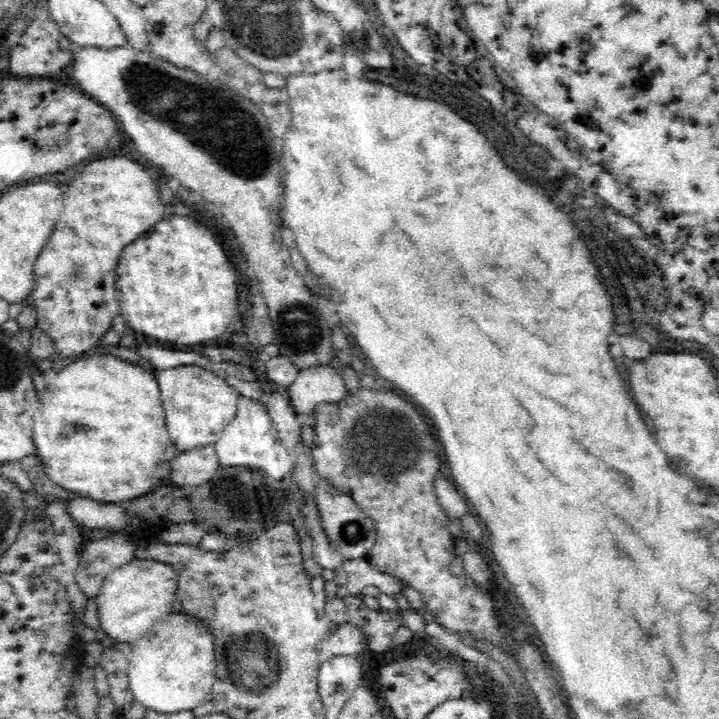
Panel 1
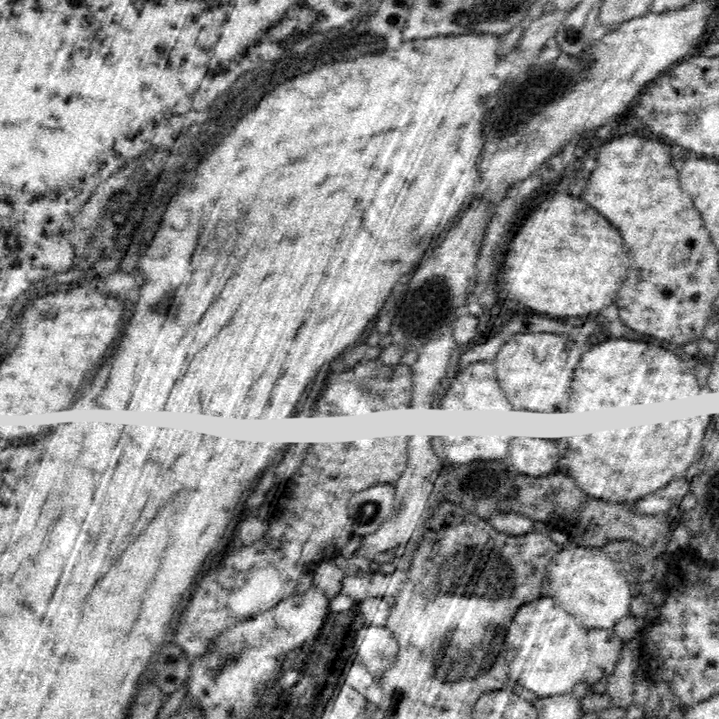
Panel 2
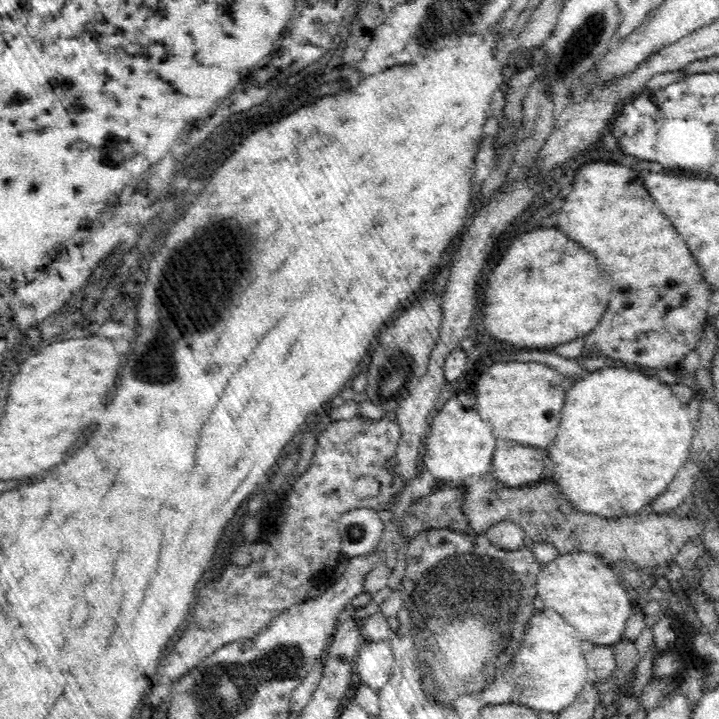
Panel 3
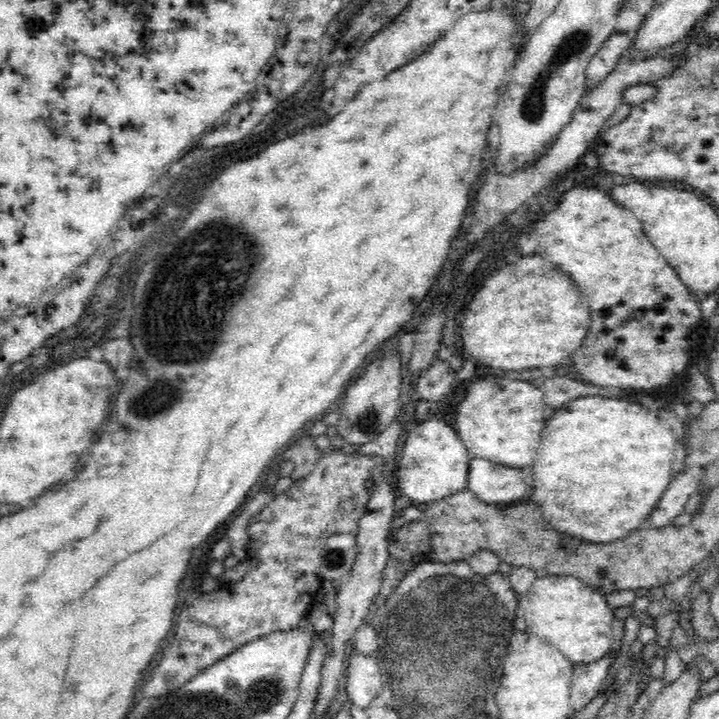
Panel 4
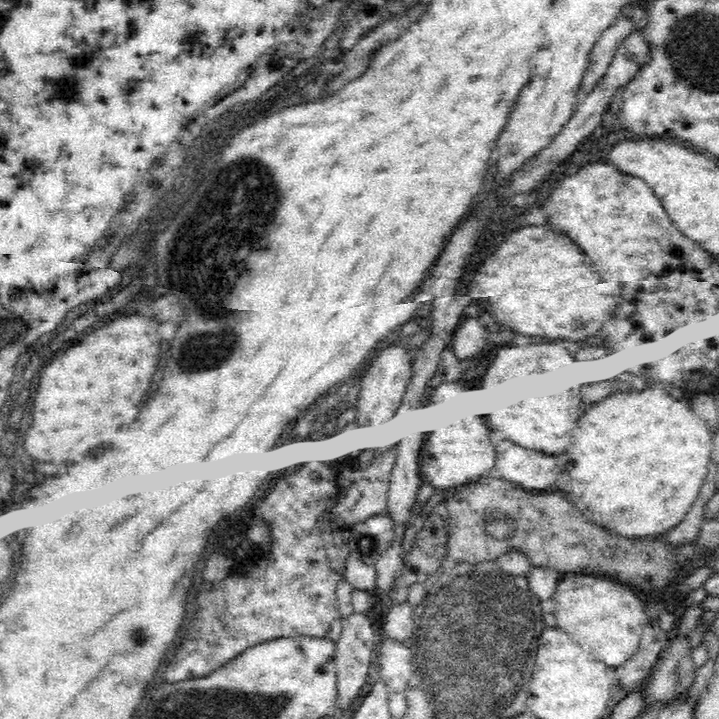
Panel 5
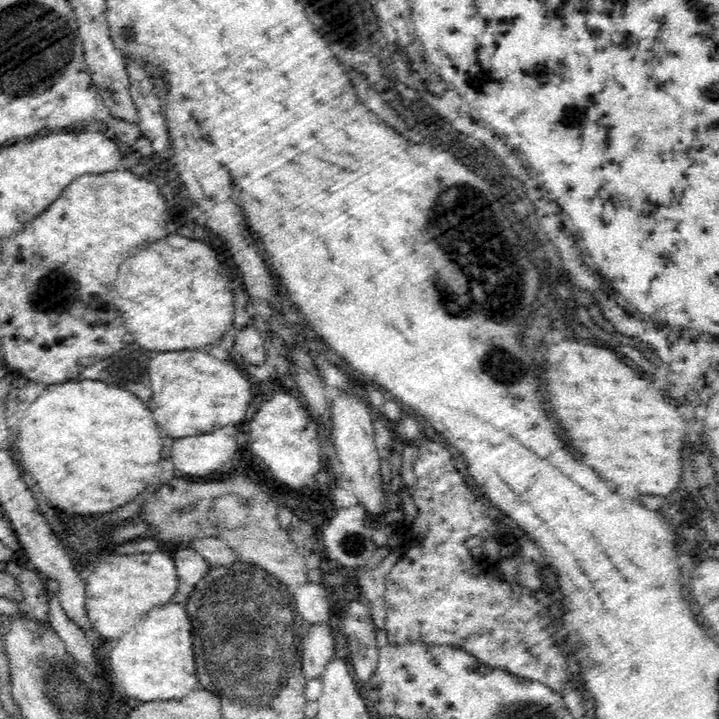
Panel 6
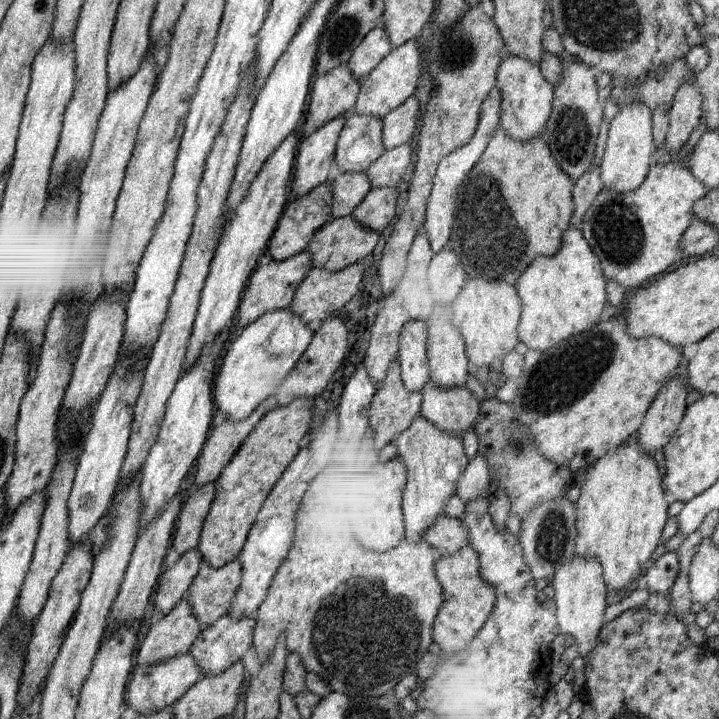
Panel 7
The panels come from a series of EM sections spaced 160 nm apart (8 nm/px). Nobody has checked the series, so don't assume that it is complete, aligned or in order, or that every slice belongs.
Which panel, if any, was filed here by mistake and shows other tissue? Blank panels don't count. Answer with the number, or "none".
7

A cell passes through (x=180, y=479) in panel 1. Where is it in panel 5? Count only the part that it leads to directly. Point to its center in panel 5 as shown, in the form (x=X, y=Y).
(x=524, y=469)

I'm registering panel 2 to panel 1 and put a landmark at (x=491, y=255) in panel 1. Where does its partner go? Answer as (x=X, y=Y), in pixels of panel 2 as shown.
(x=251, y=209)

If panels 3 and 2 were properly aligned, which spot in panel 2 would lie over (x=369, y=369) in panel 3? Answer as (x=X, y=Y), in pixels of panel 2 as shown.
(x=387, y=326)

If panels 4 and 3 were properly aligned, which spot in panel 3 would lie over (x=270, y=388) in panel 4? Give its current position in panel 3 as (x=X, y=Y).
(x=290, y=362)

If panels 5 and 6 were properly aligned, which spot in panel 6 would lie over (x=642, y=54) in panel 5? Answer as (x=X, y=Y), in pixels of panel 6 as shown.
(x=85, y=58)

